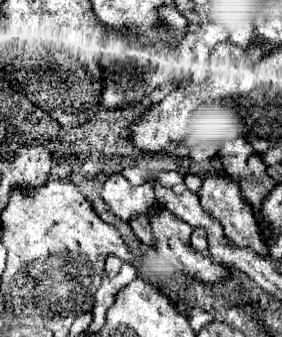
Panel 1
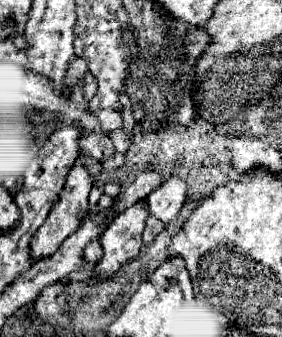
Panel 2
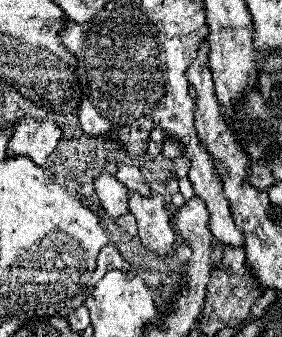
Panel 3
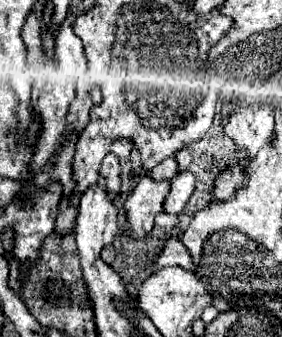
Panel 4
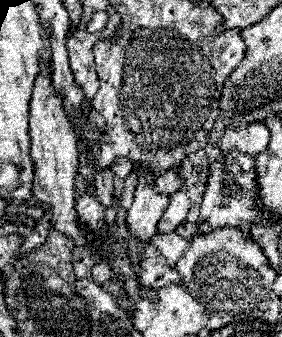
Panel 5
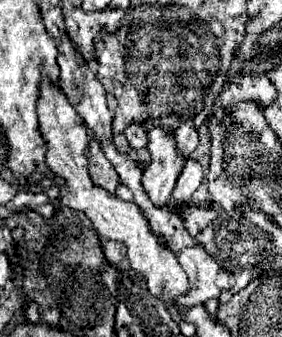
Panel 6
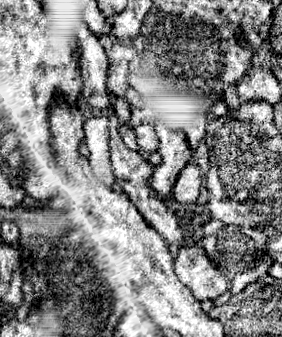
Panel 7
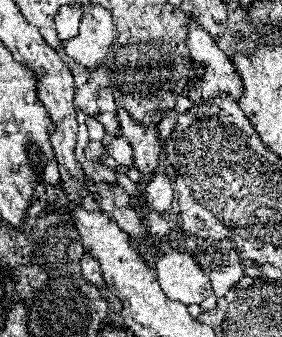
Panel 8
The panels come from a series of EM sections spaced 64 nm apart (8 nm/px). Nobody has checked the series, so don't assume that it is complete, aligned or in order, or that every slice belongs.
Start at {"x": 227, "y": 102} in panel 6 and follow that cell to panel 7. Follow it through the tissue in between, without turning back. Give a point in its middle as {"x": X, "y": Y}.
{"x": 258, "y": 83}

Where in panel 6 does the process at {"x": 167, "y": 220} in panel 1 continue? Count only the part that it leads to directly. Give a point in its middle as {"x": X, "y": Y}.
{"x": 166, "y": 164}

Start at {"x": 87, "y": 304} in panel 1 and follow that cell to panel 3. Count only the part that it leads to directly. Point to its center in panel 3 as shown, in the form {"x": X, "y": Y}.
{"x": 47, "y": 245}

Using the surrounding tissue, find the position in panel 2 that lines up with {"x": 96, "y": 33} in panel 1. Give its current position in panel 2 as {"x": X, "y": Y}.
{"x": 202, "y": 38}

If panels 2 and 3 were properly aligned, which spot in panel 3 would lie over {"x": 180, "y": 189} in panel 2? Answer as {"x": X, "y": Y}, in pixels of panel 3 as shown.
{"x": 101, "y": 189}

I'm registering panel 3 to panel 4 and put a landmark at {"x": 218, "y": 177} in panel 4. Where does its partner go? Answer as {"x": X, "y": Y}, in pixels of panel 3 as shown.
{"x": 70, "y": 176}

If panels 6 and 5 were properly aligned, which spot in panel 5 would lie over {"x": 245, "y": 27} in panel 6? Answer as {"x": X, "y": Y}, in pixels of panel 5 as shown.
{"x": 243, "y": 62}

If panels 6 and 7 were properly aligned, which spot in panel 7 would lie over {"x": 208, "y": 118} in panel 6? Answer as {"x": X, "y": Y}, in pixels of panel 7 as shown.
{"x": 215, "y": 126}

